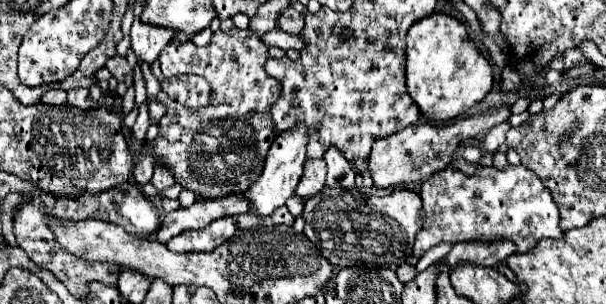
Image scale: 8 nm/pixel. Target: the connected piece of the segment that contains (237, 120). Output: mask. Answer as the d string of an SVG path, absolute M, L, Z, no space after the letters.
M232 28L228 32L218 30L212 34L210 44L204 48L198 48L192 42L170 42L160 52L160 58L158 58L162 64L162 76L164 78L178 76L178 74L202 76L210 84L210 104L204 108L192 110L168 98L164 92L158 92L156 98L168 104L168 114L160 120L158 138L154 142L142 144L142 154L138 164L134 166L132 178L140 186L150 182L154 168L160 162L166 168L172 166L174 182L186 190L192 190L196 198L222 198L228 194L244 194L252 186L252 182L260 178L264 170L264 158L276 138L270 108L280 96L280 84L264 72L266 58L268 58L268 48L264 46L262 38L254 34L252 30L240 30L240 28Z

